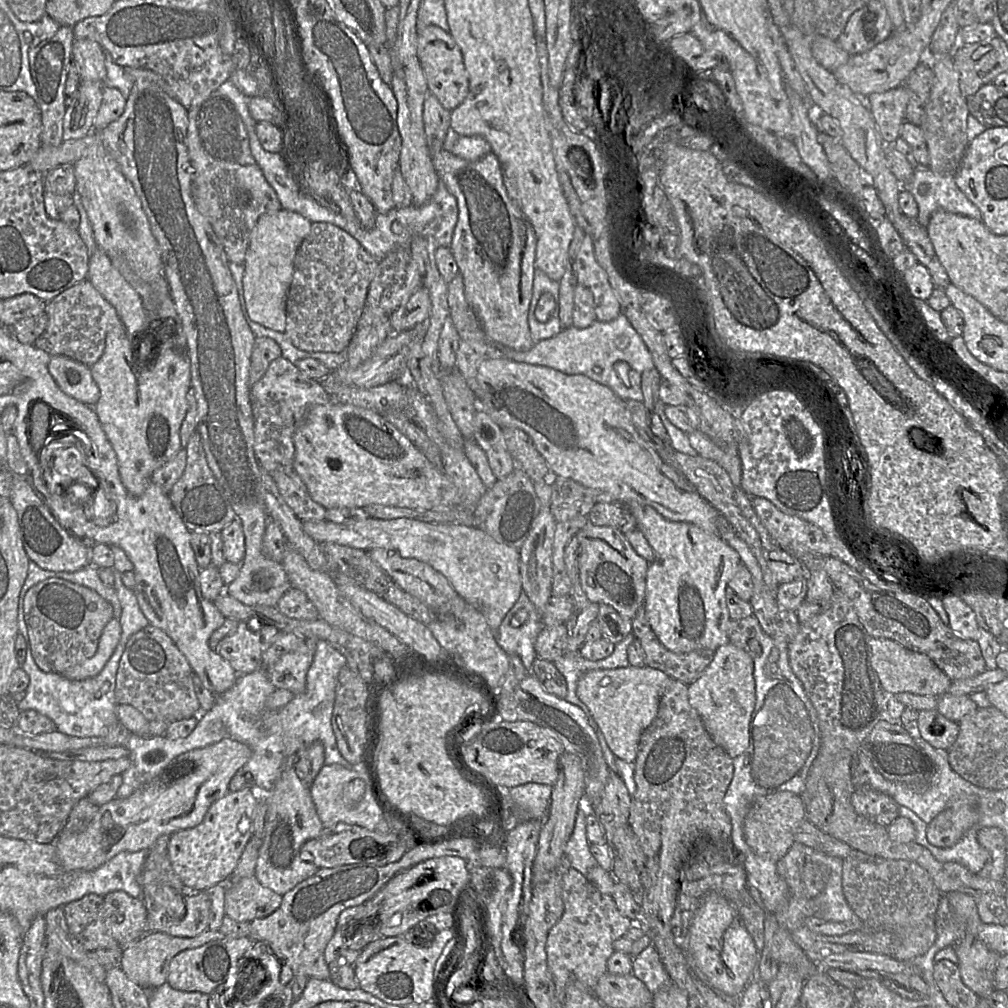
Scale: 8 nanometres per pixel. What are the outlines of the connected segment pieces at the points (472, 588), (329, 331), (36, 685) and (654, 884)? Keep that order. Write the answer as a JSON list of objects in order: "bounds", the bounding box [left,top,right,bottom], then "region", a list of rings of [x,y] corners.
[{"bounds":[302,517,522,631],"region":[[[372,517],[345,524],[327,519],[304,521],[302,527],[319,544],[335,543],[364,551],[379,548],[394,550],[402,557],[430,565],[447,578],[458,595],[484,614],[493,631],[497,631],[522,593],[518,549],[497,541],[478,527]]]},{"bounds":[283,222,379,352],"region":[[[314,222],[299,246],[286,298],[283,333],[294,347],[306,352],[345,351],[357,329],[368,289],[379,261],[343,229]]]},{"bounds":[17,642,126,738],"region":[[[119,642],[114,654],[103,670],[94,678],[75,681],[64,678],[61,674],[42,671],[34,661],[31,653],[25,656],[21,662],[21,667],[29,676],[29,685],[25,690],[25,696],[17,705],[21,711],[34,710],[53,721],[56,730],[68,736],[75,737],[98,737],[105,738],[112,729],[109,727],[119,724],[116,713],[117,703],[115,700],[116,675],[119,667],[120,658],[126,647],[126,642]]]},{"bounds":[629,677,734,938],"region":[[[670,677],[665,684],[665,692],[660,698],[655,719],[640,737],[634,761],[636,791],[631,796],[629,824],[647,860],[650,860],[650,878],[643,880],[645,887],[641,885],[639,895],[632,892],[633,897],[644,911],[645,925],[663,938],[673,938],[671,918],[679,894],[676,871],[690,844],[700,833],[706,833],[722,843],[727,843],[731,838],[733,822],[724,804],[724,797],[733,778],[734,765],[733,758],[713,741],[698,712],[690,705],[688,684]]]}]

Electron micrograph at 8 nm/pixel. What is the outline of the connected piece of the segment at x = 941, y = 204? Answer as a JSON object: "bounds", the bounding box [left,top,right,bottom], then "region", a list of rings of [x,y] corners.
{"bounds":[903,168,982,228],"region":[[[916,168],[912,179],[909,181],[909,183],[907,183],[907,186],[903,186],[903,188],[908,189],[914,196],[919,209],[916,221],[924,228],[926,228],[929,224],[932,214],[938,210],[966,216],[976,220],[982,220],[980,210],[958,188],[954,177],[941,176],[932,171],[930,168]]]}

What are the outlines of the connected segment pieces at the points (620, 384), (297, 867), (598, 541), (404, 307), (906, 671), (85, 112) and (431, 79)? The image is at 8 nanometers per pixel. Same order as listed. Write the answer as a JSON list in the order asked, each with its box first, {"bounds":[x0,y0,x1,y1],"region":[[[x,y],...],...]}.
[{"bounds":[499,314,655,400],"region":[[[624,314],[608,322],[594,322],[586,328],[569,327],[563,329],[552,338],[539,341],[525,351],[517,351],[507,346],[500,345],[499,350],[508,358],[516,362],[524,362],[547,366],[565,374],[583,374],[591,379],[607,385],[622,400],[644,400],[641,387],[641,377],[645,370],[655,368],[652,356],[640,335],[633,328]]]},{"bounds":[254,766,324,896],"region":[[[286,766],[267,795],[264,836],[259,849],[254,876],[264,887],[283,896],[298,883],[314,875],[319,868],[300,858],[300,849],[308,840],[317,838],[324,826],[317,814],[309,787],[303,784],[293,767]]]},{"bounds":[576,523,649,620],"region":[[[588,523],[576,535],[579,541],[577,562],[581,587],[590,603],[613,607],[623,618],[633,620],[643,605],[646,592],[646,575],[649,562],[639,556],[618,529],[611,526],[595,526]]]},{"bounds":[390,288,431,333],"region":[[[425,288],[417,290],[404,304],[400,305],[390,316],[392,333],[410,330],[426,321],[431,310],[429,292]]]},{"bounds":[869,638,952,697],"region":[[[885,638],[869,641],[871,666],[883,689],[890,693],[910,692],[918,695],[941,697],[947,693],[952,680],[925,654],[909,650],[899,643]]]},{"bounds":[63,80,102,140],"region":[[[81,80],[77,92],[66,98],[63,140],[81,139],[94,130],[94,120],[102,101],[102,85]]]},{"bounds":[418,25,469,111],"region":[[[435,25],[425,27],[418,38],[418,57],[430,93],[449,111],[458,107],[469,93],[469,74],[461,49],[451,34]]]}]

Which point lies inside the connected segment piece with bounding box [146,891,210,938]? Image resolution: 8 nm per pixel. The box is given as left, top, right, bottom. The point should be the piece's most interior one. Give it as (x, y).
(196, 919)

